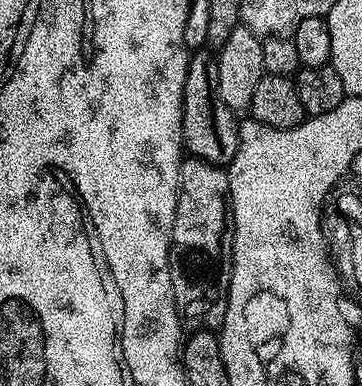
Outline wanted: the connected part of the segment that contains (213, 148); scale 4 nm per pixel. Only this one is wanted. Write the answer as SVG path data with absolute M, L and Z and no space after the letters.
M199 49L188 59L182 112L185 151L191 157L200 158L215 166L226 168L230 165L238 152L240 127L237 115L225 104L218 92L218 57L211 49Z

